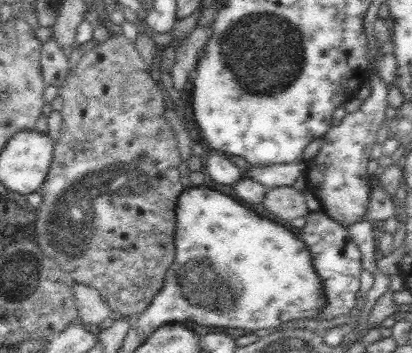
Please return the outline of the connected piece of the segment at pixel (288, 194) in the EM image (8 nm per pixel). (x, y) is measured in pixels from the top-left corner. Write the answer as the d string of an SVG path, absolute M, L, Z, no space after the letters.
M293 185L268 188L263 199L263 207L285 221L306 219L310 213L303 191L299 191Z

